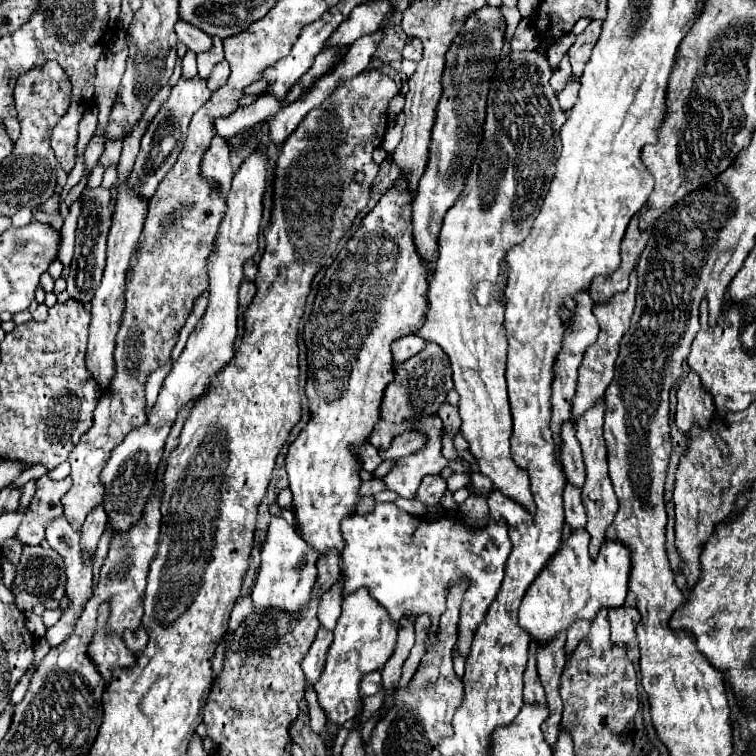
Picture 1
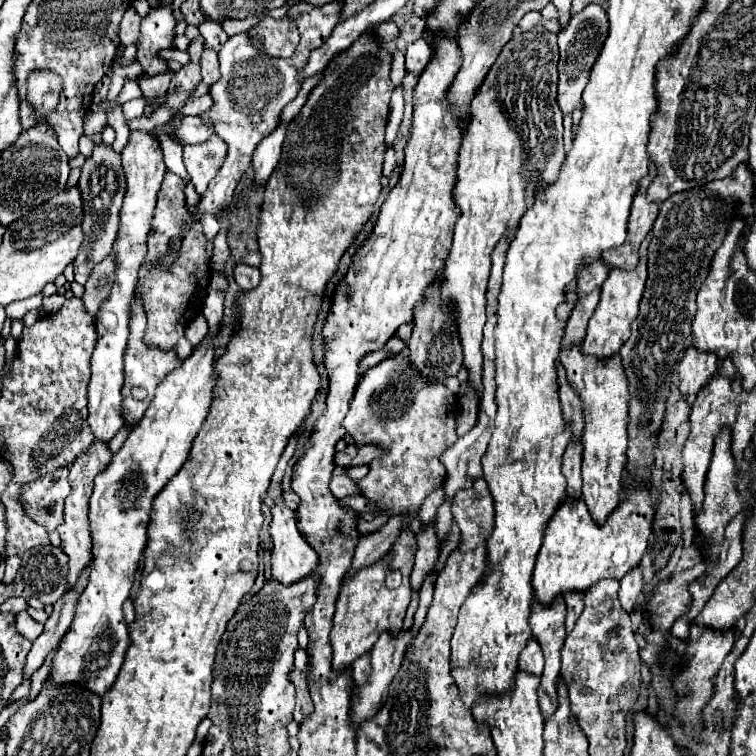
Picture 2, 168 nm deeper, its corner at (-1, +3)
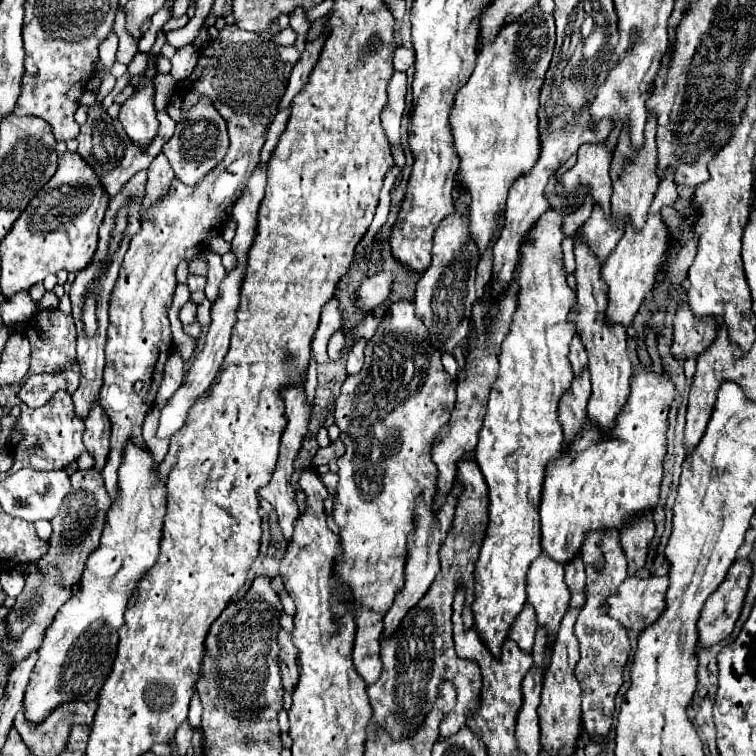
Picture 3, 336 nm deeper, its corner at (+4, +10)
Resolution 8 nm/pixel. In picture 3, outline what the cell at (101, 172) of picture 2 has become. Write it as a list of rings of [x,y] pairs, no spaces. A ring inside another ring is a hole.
[[[83,93],[81,97],[81,103],[87,103],[91,109],[89,109],[89,117],[87,117],[87,123],[81,127],[81,133],[77,137],[79,141],[79,149],[77,153],[83,157],[83,161],[87,161],[91,165],[91,169],[95,169],[97,177],[99,177],[99,183],[103,185],[103,191],[107,193],[109,199],[113,199],[115,195],[121,193],[121,189],[125,187],[125,183],[141,169],[147,169],[153,161],[153,157],[161,151],[161,147],[173,137],[173,131],[175,131],[175,121],[167,115],[167,111],[159,111],[157,113],[157,119],[159,119],[159,131],[155,135],[155,139],[151,141],[151,145],[147,149],[139,149],[131,143],[131,139],[125,135],[121,123],[117,119],[111,119],[101,107],[93,105],[95,103],[95,93]]]

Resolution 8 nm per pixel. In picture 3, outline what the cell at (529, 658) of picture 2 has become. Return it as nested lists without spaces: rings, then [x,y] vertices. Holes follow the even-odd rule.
[[[529,605],[523,609],[521,617],[515,619],[513,627],[511,627],[511,639],[515,639],[515,643],[525,649],[527,653],[531,653],[533,649],[533,641],[535,641],[535,633],[537,633],[537,619],[535,619],[535,611],[529,609]]]

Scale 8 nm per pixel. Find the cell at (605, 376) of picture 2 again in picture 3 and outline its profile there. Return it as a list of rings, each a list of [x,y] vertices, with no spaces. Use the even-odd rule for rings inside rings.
[[[575,245],[575,277],[577,277],[577,303],[571,309],[571,321],[575,325],[575,333],[581,337],[587,357],[589,357],[589,373],[591,373],[591,399],[587,407],[587,419],[595,421],[599,429],[611,429],[615,423],[615,413],[623,409],[627,403],[627,393],[631,389],[633,363],[629,359],[627,343],[625,343],[625,327],[621,325],[605,325],[605,309],[607,309],[607,285],[603,285],[599,277],[599,261],[587,249],[587,245]]]

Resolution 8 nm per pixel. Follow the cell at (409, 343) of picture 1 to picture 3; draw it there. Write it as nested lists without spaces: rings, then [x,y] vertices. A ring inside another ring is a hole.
[[[359,339],[353,345],[353,349],[349,353],[349,359],[347,359],[347,373],[349,375],[359,373],[359,369],[363,367],[363,349],[365,349],[365,345],[367,345],[367,339]]]

